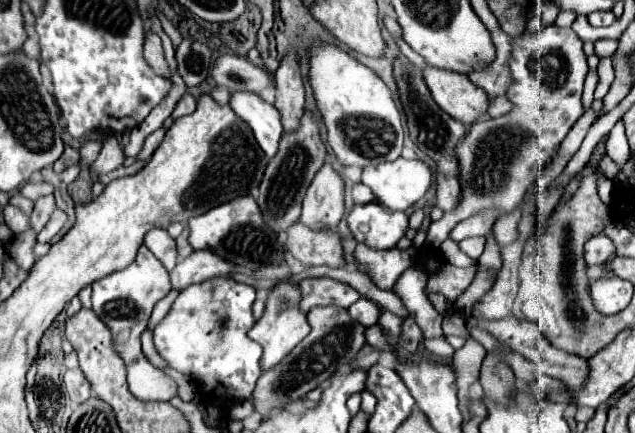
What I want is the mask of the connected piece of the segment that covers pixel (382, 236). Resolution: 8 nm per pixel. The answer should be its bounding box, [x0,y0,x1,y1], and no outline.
[347,201,407,249]

